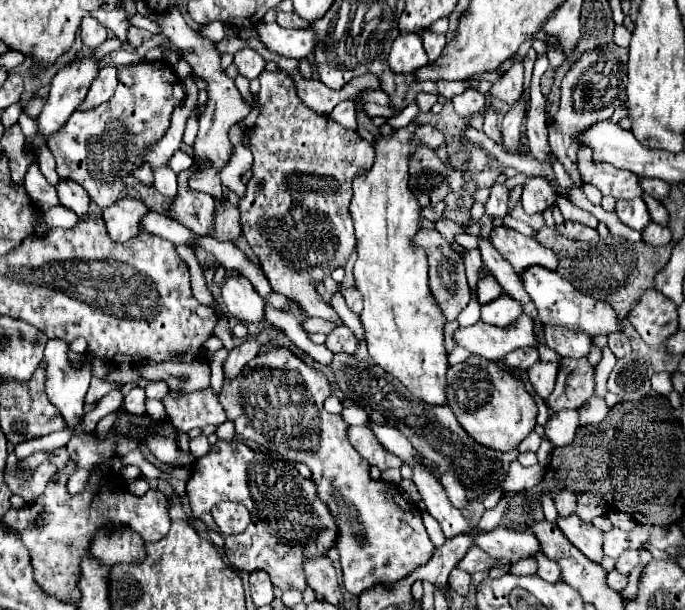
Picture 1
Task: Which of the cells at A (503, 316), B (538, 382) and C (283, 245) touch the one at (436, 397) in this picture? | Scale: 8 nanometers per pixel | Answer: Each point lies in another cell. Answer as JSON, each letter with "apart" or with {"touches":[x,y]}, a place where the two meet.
{"A":"apart","B":"apart","C":{"touches":[352,195]}}

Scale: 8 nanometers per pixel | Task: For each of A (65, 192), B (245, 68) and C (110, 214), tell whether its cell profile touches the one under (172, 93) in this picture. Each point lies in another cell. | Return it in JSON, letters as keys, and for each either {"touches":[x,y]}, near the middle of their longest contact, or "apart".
{"A":{"touches":[80,184]},"B":"apart","C":{"touches":[113,202]}}

